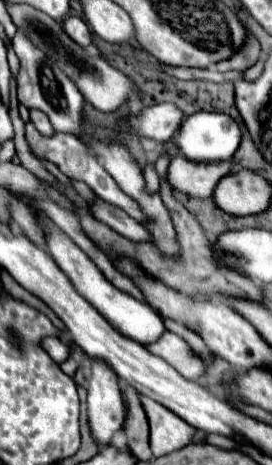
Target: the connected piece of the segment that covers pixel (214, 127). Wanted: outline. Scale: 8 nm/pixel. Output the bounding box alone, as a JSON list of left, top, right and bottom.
[176,113,242,161]

